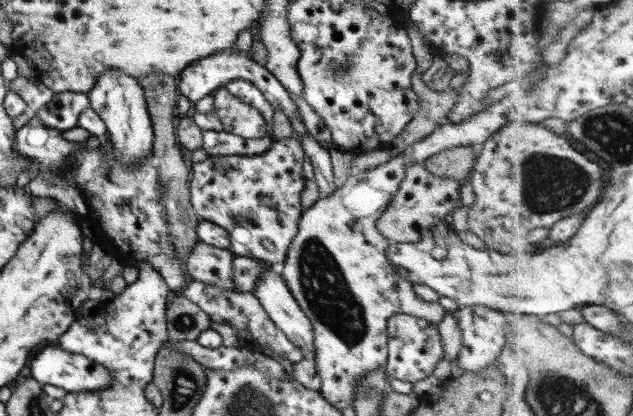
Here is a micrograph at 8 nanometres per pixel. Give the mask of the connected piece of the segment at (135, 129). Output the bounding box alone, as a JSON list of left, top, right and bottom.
[86,69,152,168]

